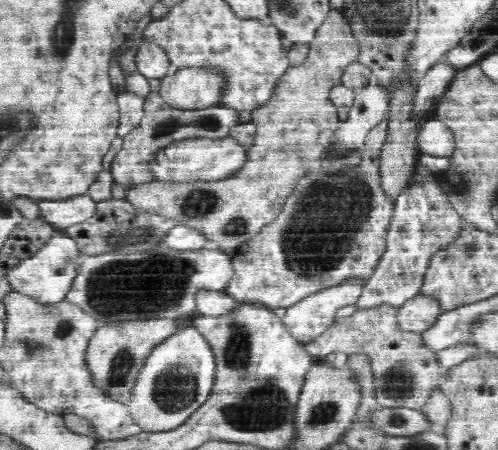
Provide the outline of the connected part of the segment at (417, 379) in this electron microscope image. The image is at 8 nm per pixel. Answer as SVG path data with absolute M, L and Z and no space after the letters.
M380 306L374 310L355 312L329 326L318 338L302 343L304 348L317 359L323 359L332 350L367 352L371 356L376 374L376 396L378 406L418 409L426 404L435 391L446 369L441 369L434 353L420 343L420 333L400 331L396 327L397 310L392 306Z

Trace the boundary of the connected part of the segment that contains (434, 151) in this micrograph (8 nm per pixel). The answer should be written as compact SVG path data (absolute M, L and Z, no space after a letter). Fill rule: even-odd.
M432 115L417 129L420 153L451 157L456 150L454 133L437 116Z

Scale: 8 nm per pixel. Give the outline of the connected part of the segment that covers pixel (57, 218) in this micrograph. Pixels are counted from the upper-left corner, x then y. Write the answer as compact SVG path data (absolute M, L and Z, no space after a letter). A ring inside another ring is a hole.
M88 193L64 200L48 199L38 201L38 203L41 208L41 217L58 230L86 222L96 214L97 201Z

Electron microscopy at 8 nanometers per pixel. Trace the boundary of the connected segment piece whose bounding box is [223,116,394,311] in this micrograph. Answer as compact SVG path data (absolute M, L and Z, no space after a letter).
M390 116L376 124L367 134L365 146L360 150L362 162L355 169L343 175L332 176L326 175L322 170L308 172L299 180L298 187L287 198L282 212L232 254L230 259L233 278L228 281L223 292L240 304L272 311L278 308L288 309L313 292L324 290L349 277L358 276L367 280L372 276L375 265L384 253L385 239L394 210L394 203L388 202L379 185L379 156L382 145L387 141L389 124Z

